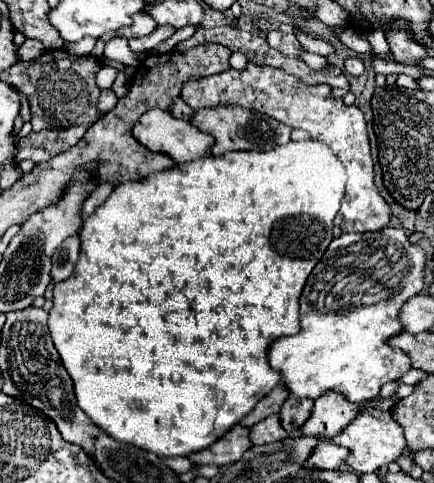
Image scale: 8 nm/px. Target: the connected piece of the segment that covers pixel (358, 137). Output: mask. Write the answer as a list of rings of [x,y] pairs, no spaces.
[[[249,62],[245,70],[229,68],[221,74],[185,82],[181,88],[181,98],[193,110],[213,108],[219,104],[239,104],[259,110],[291,128],[307,130],[311,138],[325,142],[347,168],[349,182],[341,210],[335,216],[335,226],[339,226],[343,232],[375,232],[385,228],[391,220],[391,208],[379,196],[379,190],[373,184],[373,160],[363,112],[357,106],[345,106],[341,98],[333,98],[329,94],[329,86],[307,86],[279,68],[257,66]]]

